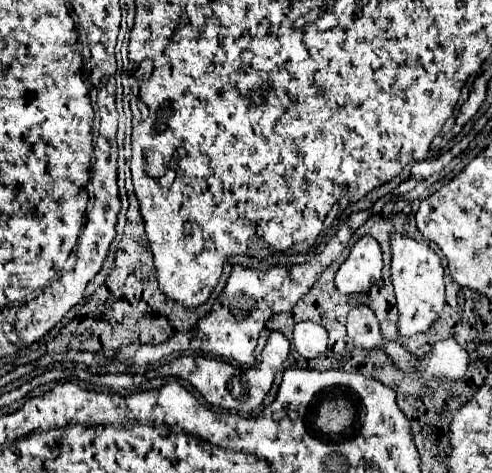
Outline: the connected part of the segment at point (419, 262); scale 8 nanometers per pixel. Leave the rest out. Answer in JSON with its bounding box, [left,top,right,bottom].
[391,233,445,339]

